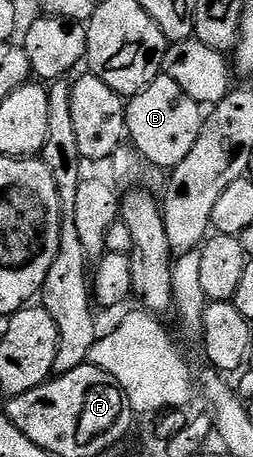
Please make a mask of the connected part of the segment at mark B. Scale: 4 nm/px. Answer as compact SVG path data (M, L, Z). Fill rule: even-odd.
M159 74L139 95L133 96L126 103L126 133L133 150L143 160L146 159L154 167L173 169L192 153L192 145L196 145L196 137L200 137L203 108L176 81Z

